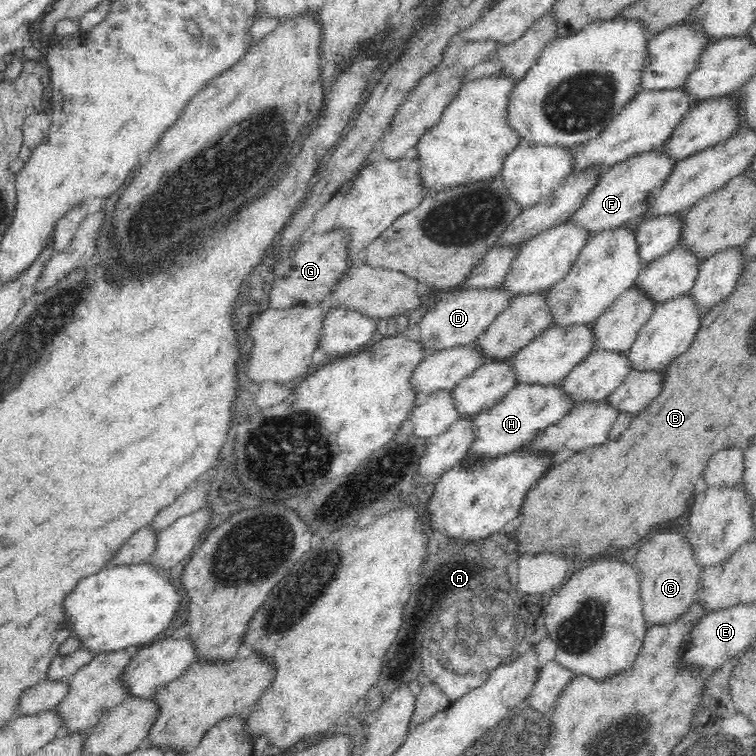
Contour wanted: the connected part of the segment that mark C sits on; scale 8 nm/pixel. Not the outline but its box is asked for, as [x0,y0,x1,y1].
[636,529,702,626]

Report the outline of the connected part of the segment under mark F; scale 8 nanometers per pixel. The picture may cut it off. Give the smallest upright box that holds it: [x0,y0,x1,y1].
[567,150,676,237]

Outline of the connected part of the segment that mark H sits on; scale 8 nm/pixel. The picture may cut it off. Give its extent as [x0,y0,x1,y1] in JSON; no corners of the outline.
[462,384,574,460]

